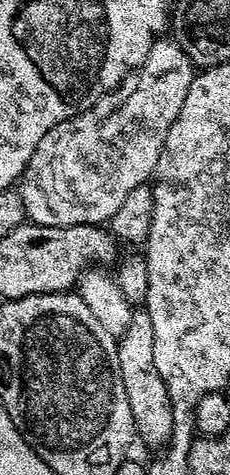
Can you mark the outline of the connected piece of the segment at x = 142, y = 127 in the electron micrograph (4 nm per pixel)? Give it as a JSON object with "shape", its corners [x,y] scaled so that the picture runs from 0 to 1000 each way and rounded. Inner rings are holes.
{"shape":[[[687,80],[657,112],[639,112],[639,128],[622,128],[622,137],[574,149],[513,183],[413,211],[370,234],[239,263],[239,272],[222,272],[204,288],[170,297],[83,379],[113,463],[174,478],[470,472],[552,406],[670,375],[717,291],[761,246],[778,246],[778,229],[796,229],[796,213],[813,206],[813,187],[830,187],[843,156],[839,133],[813,112],[796,112],[787,97],[748,80]]]}

